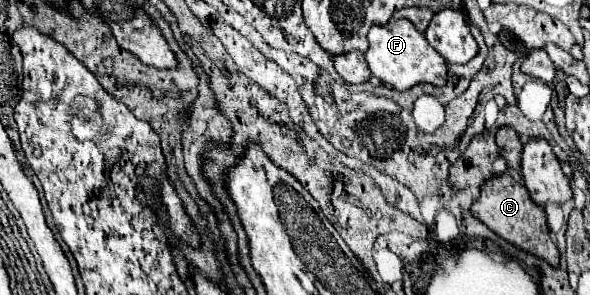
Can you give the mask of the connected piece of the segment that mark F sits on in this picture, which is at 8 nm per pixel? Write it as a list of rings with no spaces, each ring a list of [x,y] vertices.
[[[392,19],[386,25],[372,27],[368,33],[368,43],[368,51],[364,53],[366,63],[370,67],[370,73],[384,85],[398,91],[406,91],[418,83],[432,83],[436,87],[446,85],[446,61],[426,43],[426,37],[418,33],[410,21]]]

